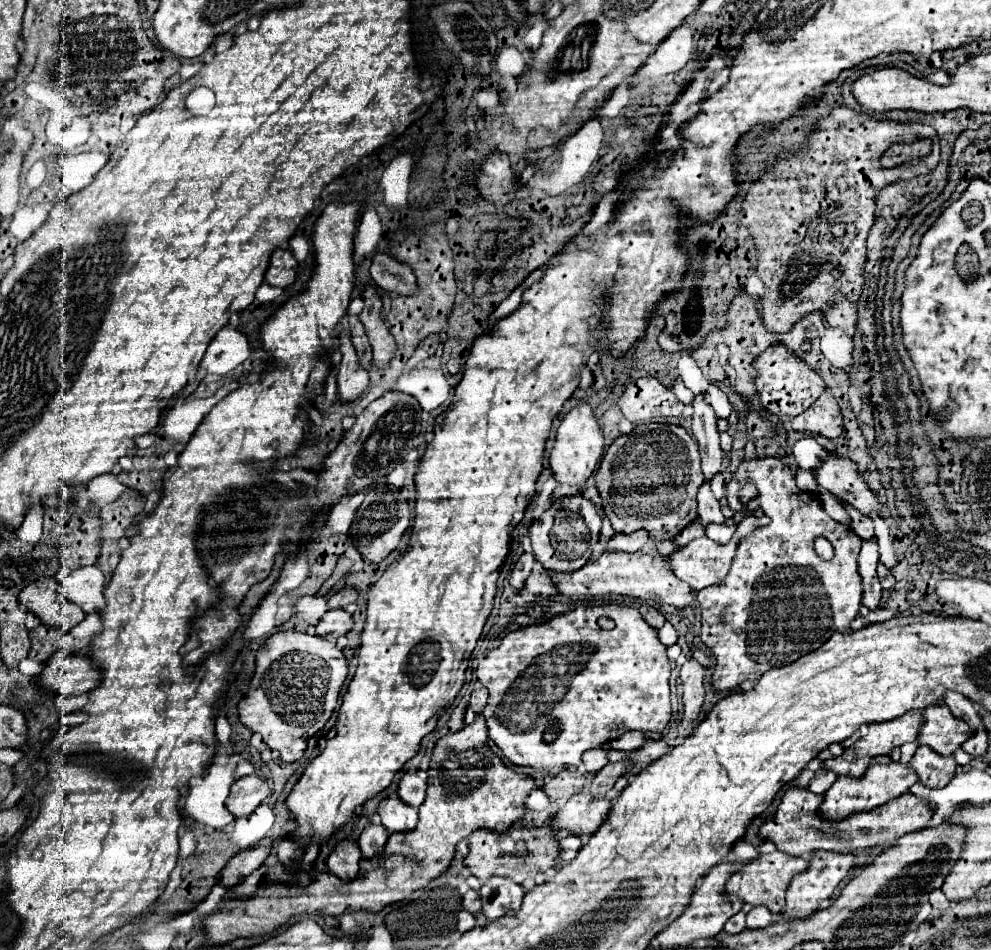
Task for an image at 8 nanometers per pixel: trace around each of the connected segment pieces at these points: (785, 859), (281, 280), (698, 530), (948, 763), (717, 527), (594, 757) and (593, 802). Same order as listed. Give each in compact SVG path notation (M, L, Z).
M775 850L771 854L761 854L755 862L745 864L739 872L735 872L729 878L725 888L727 888L729 896L741 896L751 906L761 906L763 902L775 902L775 914L781 914L783 906L785 906L785 892L787 892L793 876L803 870L807 870L807 860Z
M275 250L271 256L271 264L265 274L265 280L271 286L285 288L295 282L295 274L297 274L297 260L295 260L293 252L291 250Z
M691 522L677 538L675 538L675 544L677 544L677 550L679 548L685 548L691 540L695 540L695 538L701 538L701 536L705 536L705 528L699 524L699 522Z
M919 746L909 766L919 774L919 780L931 788L945 788L957 774L953 756L941 756L927 746Z
M709 524L707 526L707 536L711 540L715 540L715 542L721 542L721 544L729 542L729 538L733 536L733 532L735 532L735 528L727 526L727 524Z
M595 748L595 750L587 750L583 754L583 766L591 774L597 774L607 762L609 762L607 760L607 748Z
M587 792L575 794L555 816L553 828L555 830L569 830L577 836L587 834L593 836L599 830L599 824L607 820L607 812L611 812L613 802L605 796L591 796Z

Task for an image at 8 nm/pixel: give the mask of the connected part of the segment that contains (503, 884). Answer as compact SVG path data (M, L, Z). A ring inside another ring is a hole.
M493 876L489 878L481 890L481 902L483 902L483 914L487 916L487 920L497 920L501 916L505 916L509 910L517 910L525 892L519 884L515 884L509 878L501 878L501 876Z

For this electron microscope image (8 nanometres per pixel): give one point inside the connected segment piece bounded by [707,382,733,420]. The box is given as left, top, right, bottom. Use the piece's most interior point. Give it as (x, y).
(718, 400)

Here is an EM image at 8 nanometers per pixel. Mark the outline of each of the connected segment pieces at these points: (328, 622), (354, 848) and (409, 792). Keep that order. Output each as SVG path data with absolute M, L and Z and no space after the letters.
M329 610L327 616L317 624L317 634L327 640L337 640L339 636L347 634L353 628L353 618L345 610Z
M341 840L337 842L335 850L329 854L327 866L343 882L349 882L349 880L355 880L359 872L359 860L361 860L359 844L355 840Z
M405 772L403 778L399 780L397 794L405 804L409 804L413 808L419 808L425 800L425 790L427 790L427 780L425 778L421 778L419 774Z

